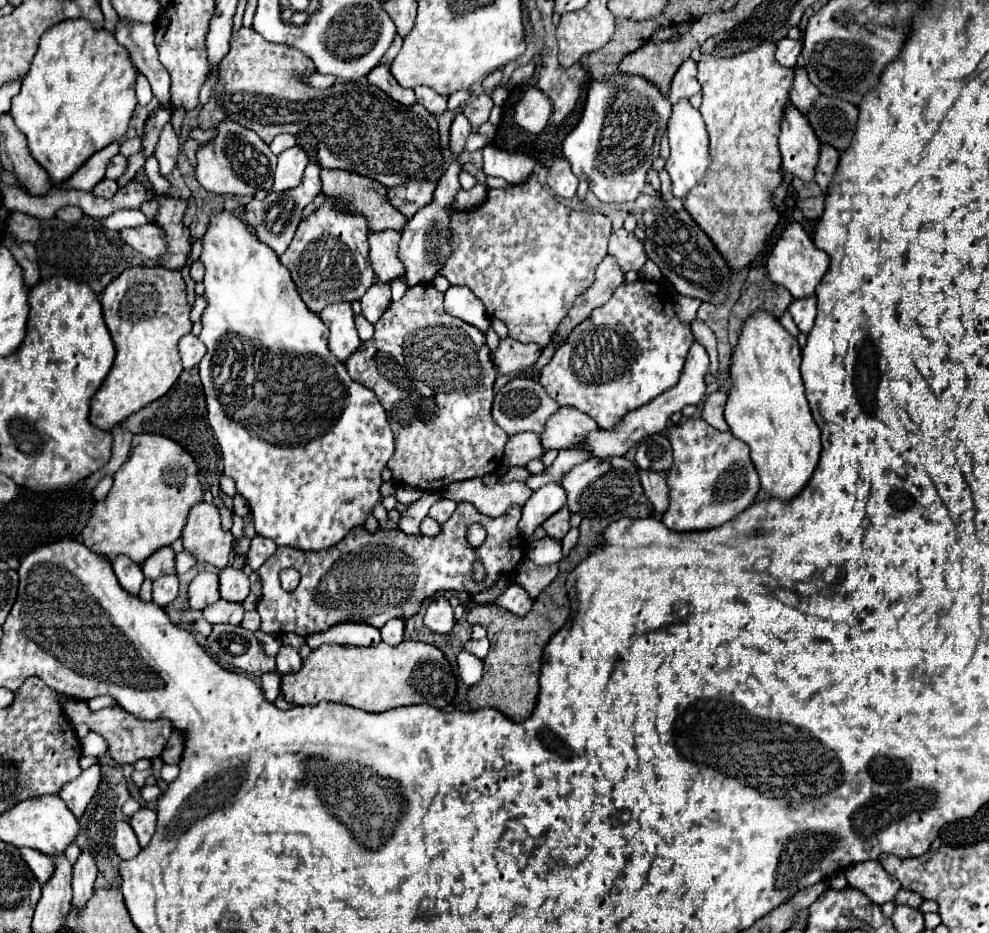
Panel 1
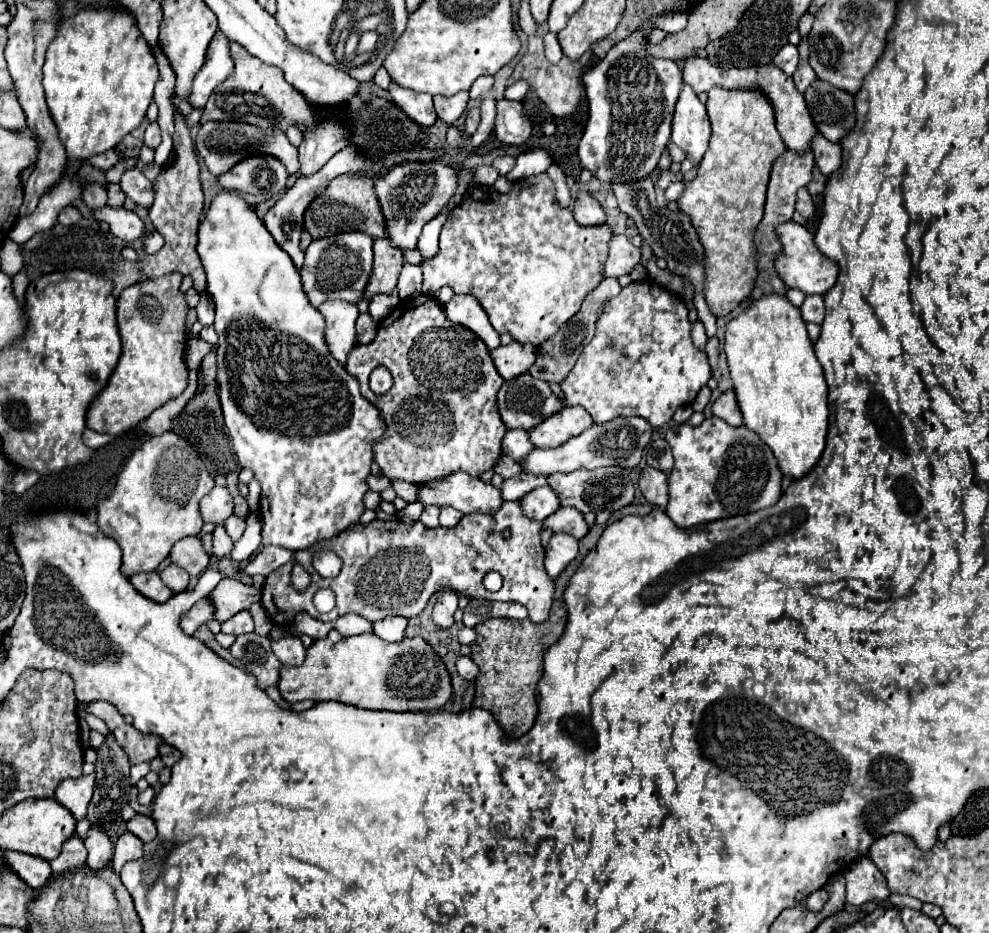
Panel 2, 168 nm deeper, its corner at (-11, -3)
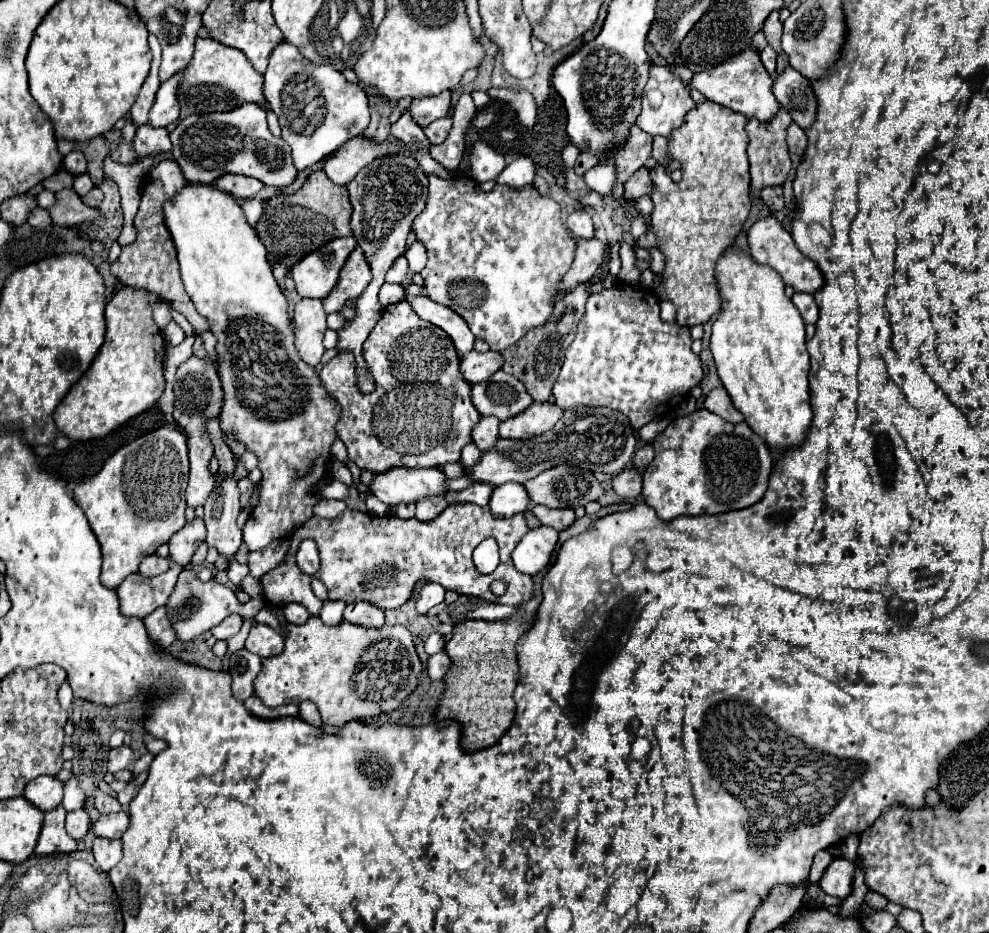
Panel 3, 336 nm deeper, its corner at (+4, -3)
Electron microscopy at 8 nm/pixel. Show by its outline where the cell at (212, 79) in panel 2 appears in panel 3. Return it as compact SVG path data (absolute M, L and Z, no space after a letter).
M177 72L167 82L161 84L157 98L155 98L155 104L151 108L151 114L149 114L151 126L167 126L179 118L181 106L179 106L177 94L179 94L181 82L183 82L183 72Z

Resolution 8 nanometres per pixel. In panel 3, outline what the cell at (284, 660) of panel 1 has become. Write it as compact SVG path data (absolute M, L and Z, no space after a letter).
M253 624L251 632L245 640L245 648L259 654L261 658L271 658L271 656L279 656L283 652L285 638L277 630L269 628L265 624Z

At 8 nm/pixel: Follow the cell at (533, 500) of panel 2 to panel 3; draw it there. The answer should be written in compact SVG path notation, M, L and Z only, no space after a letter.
M501 484L493 492L493 500L489 500L489 508L495 518L509 518L519 512L525 512L529 508L531 500L521 484Z

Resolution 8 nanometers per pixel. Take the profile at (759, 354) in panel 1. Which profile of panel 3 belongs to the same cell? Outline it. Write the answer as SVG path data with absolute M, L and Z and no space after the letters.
M725 250L717 262L717 284L723 298L711 334L717 374L733 406L769 448L797 448L805 442L813 420L805 324L793 302L785 296L783 280L771 268L753 262L745 252Z

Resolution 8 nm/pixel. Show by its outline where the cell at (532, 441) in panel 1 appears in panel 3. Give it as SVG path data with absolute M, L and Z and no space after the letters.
M493 416L481 418L481 424L473 430L473 440L479 450L491 450L499 440L499 420Z

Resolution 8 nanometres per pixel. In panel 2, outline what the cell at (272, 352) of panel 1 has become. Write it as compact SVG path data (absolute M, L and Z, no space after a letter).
M222 190L212 198L212 204L208 208L208 212L204 214L204 218L200 220L198 226L198 246L196 246L204 272L206 272L206 280L208 280L208 294L214 300L214 310L216 310L216 322L214 322L214 330L220 336L218 340L218 394L222 394L222 412L224 412L224 420L226 420L226 428L230 432L232 444L234 444L234 452L240 460L240 466L250 468L256 476L256 480L260 480L262 484L262 498L260 498L260 514L262 514L262 544L274 544L274 546L282 546L288 550L302 550L312 546L314 542L320 540L330 540L336 534L340 534L344 528L352 526L358 522L360 514L364 512L364 494L368 492L368 484L366 484L366 476L370 474L370 464L374 462L374 452L372 446L376 440L380 440L384 436L384 420L380 416L380 412L374 408L374 404L370 404L368 400L364 400L364 396L358 390L358 382L356 378L352 378L344 366L340 366L332 354L328 352L328 346L324 342L324 318L320 316L320 312L310 304L304 288L302 288L302 280L300 274L296 272L290 256L274 242L274 238L270 236L270 232L266 230L264 222L256 216L256 212L250 208L250 204L238 196L236 192L230 190Z

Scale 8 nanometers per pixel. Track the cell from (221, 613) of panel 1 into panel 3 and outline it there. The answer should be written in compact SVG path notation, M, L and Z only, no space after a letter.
M231 614L227 616L221 624L213 626L211 628L211 634L217 638L217 640L227 640L231 636L235 636L239 630L241 630L241 624L243 624L243 618L239 614Z

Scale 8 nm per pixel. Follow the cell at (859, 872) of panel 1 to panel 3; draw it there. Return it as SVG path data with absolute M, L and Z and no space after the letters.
M835 858L825 876L821 878L819 886L829 894L835 896L839 900L845 900L845 896L849 896L849 892L853 890L853 876L855 876L855 864L849 860L841 860Z

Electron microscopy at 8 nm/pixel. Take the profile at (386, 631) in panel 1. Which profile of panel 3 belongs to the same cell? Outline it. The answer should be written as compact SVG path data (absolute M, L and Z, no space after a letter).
M349 604L345 608L345 620L351 624L359 624L363 628L383 628L385 614L371 604Z

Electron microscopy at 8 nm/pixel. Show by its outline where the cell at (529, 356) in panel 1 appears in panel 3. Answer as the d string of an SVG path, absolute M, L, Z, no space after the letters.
M471 350L461 356L461 372L465 372L465 378L473 384L489 380L501 368L503 368L503 356L493 350L489 352Z

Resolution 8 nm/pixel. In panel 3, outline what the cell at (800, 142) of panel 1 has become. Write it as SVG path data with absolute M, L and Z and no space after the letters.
M745 50L737 56L733 56L733 60L727 60L725 64L719 64L717 68L693 74L687 88L689 90L695 88L707 100L717 102L721 106L727 106L735 112L741 112L747 118L757 118L761 124L771 122L781 108L779 100L773 94L773 76L763 68L763 64L759 60L759 54L755 50Z

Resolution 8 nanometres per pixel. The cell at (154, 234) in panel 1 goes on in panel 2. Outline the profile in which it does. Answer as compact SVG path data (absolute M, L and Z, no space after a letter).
M98 208L92 210L92 218L98 222L106 222L110 226L110 232L124 242L140 240L146 232L144 222L132 210L126 208Z

